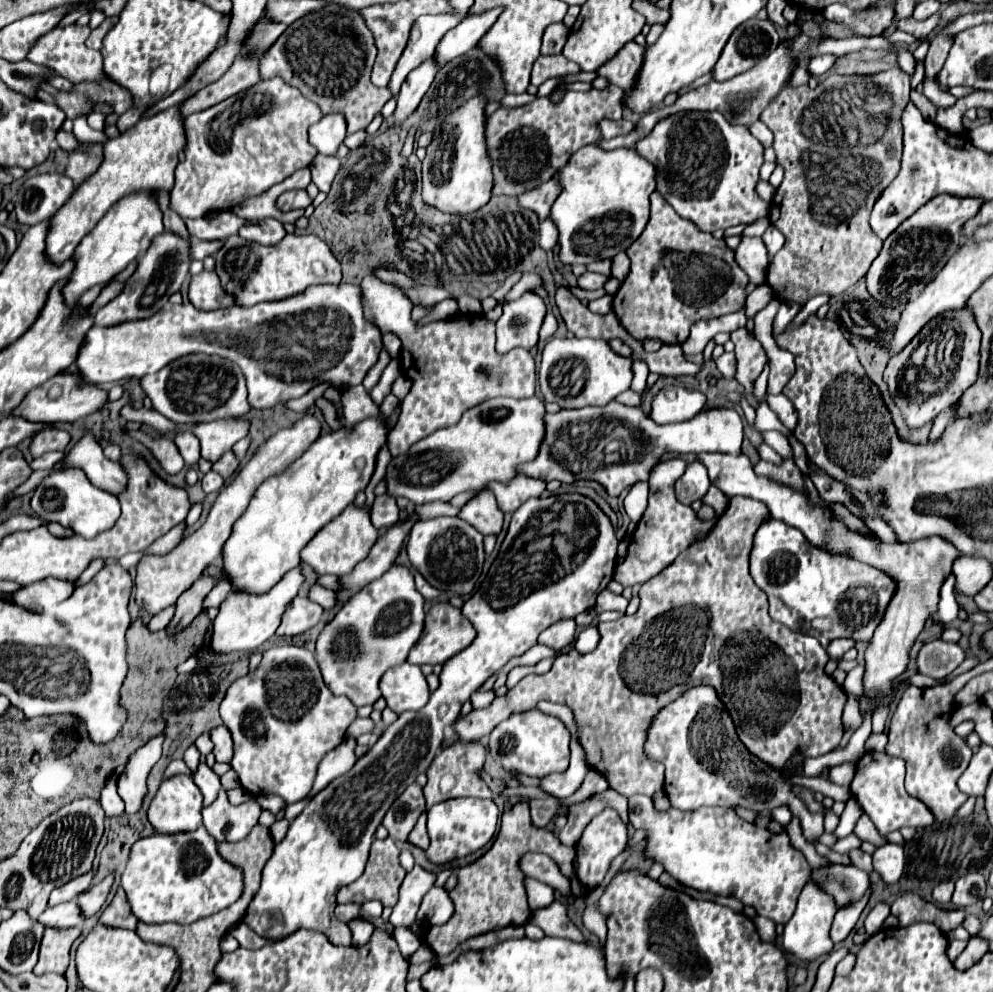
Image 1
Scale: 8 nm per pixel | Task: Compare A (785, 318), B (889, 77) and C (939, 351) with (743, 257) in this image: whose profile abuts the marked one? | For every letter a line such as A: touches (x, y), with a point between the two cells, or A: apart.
A: apart
B: touches (765, 270)
C: apart

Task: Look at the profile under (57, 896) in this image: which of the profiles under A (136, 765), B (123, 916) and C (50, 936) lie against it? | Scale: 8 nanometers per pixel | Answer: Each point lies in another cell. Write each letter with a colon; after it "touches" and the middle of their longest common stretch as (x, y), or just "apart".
A: apart
B: apart
C: apart

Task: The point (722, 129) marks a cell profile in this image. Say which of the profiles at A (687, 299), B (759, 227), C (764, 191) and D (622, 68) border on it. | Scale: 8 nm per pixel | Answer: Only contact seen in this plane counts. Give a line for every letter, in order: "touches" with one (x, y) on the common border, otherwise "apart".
A: touches (679, 214)
B: touches (757, 218)
C: touches (758, 193)
D: apart

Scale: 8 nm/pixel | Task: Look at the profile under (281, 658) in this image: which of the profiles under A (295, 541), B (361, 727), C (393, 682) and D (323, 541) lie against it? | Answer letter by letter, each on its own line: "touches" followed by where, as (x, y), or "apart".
A: apart
B: touches (348, 726)
C: apart
D: apart

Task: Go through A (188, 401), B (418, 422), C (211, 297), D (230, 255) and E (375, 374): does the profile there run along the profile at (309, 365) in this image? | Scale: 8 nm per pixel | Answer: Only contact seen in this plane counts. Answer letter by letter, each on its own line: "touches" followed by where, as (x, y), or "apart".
A: touches (222, 358)
B: touches (364, 311)
C: touches (210, 309)
D: touches (289, 296)
E: touches (373, 366)

